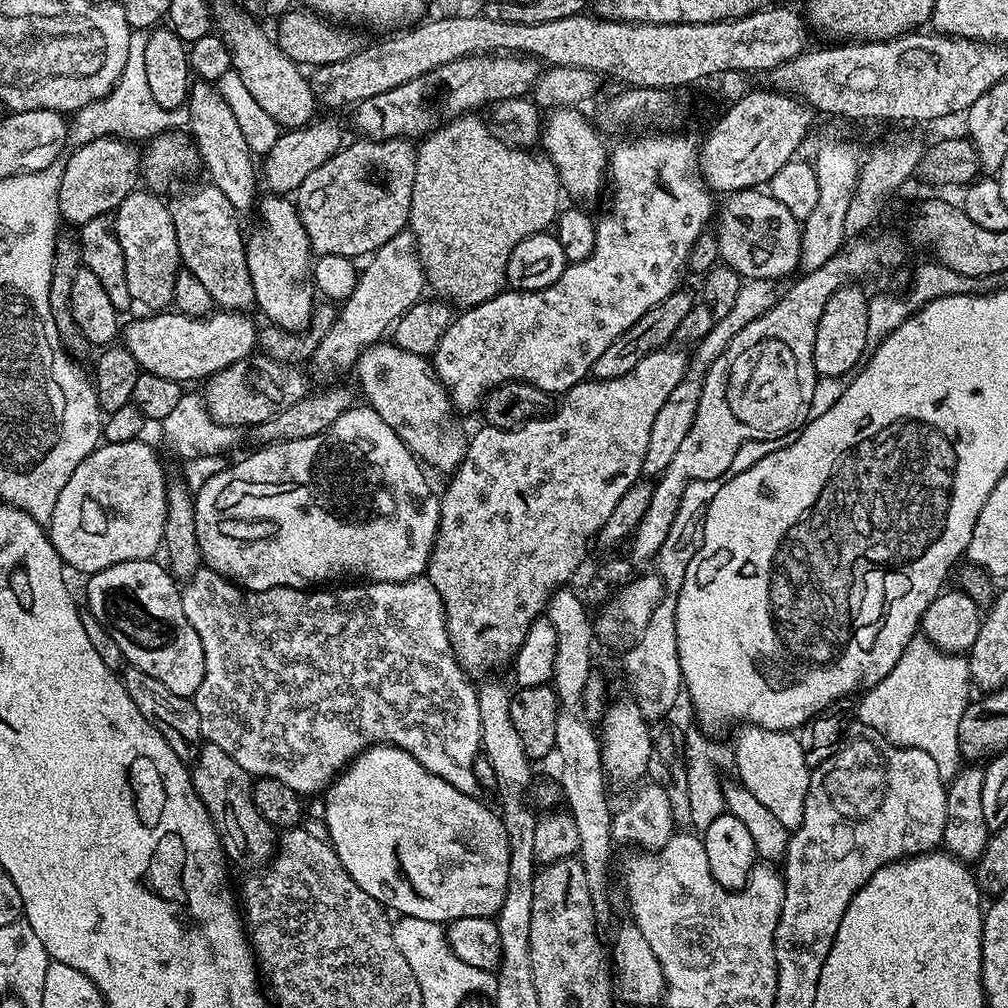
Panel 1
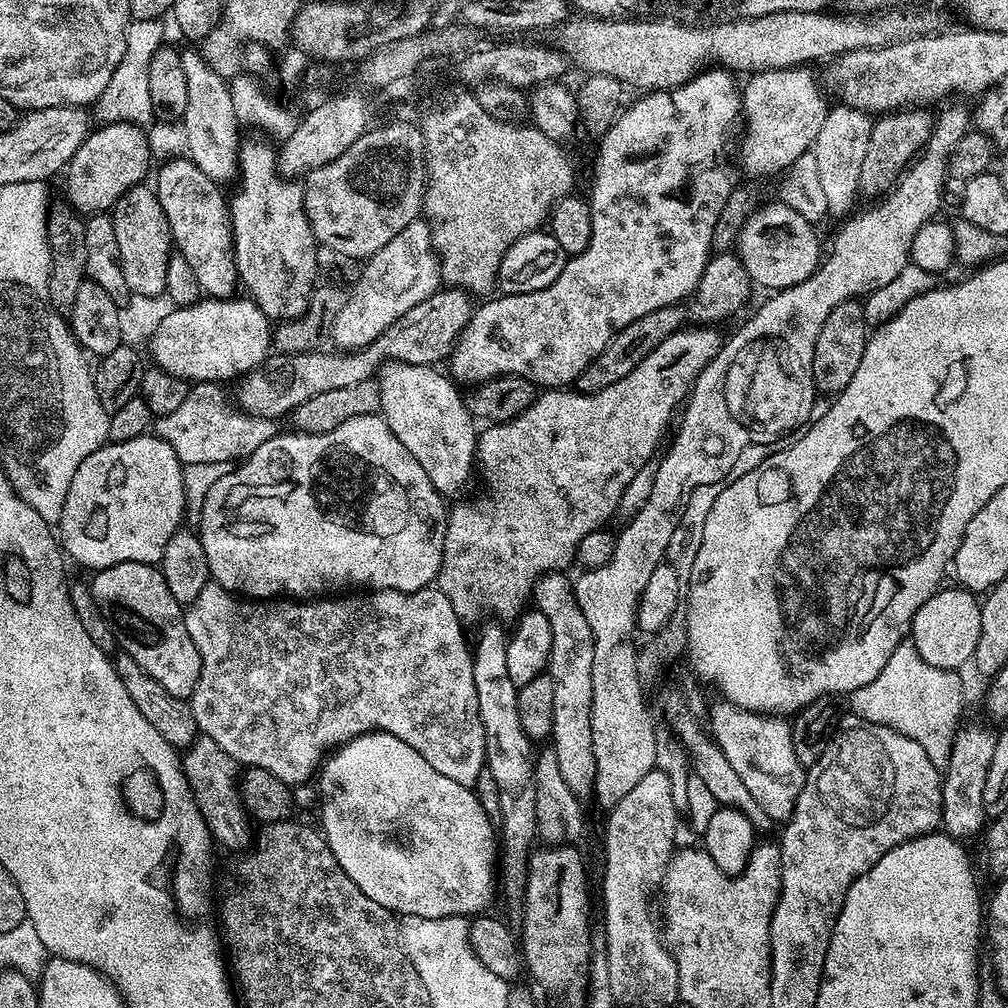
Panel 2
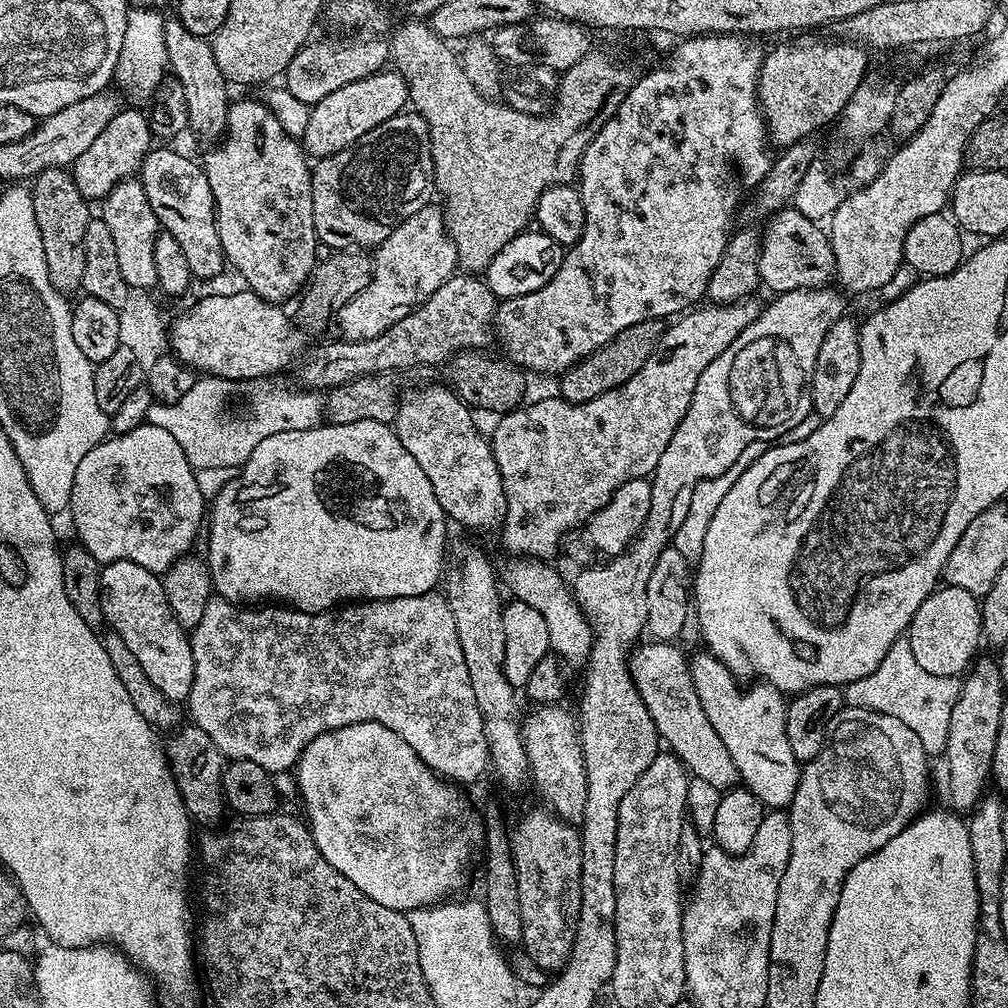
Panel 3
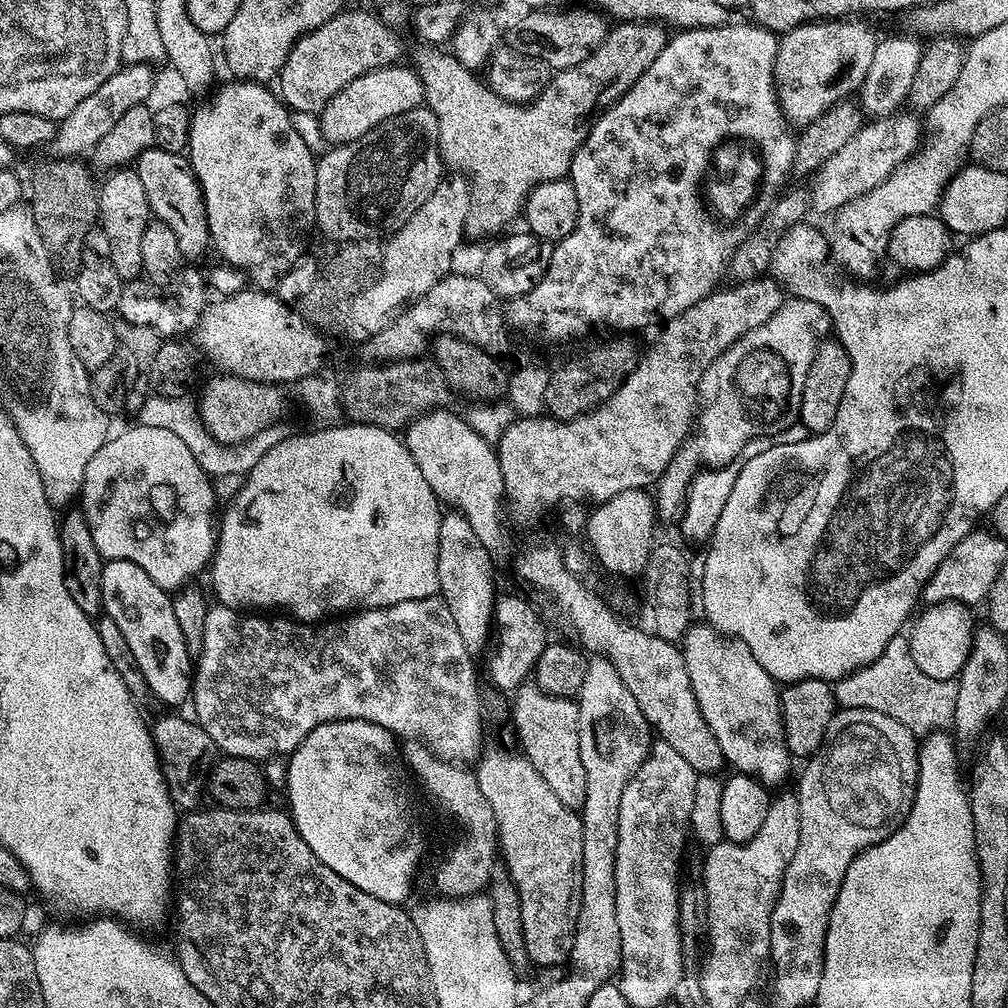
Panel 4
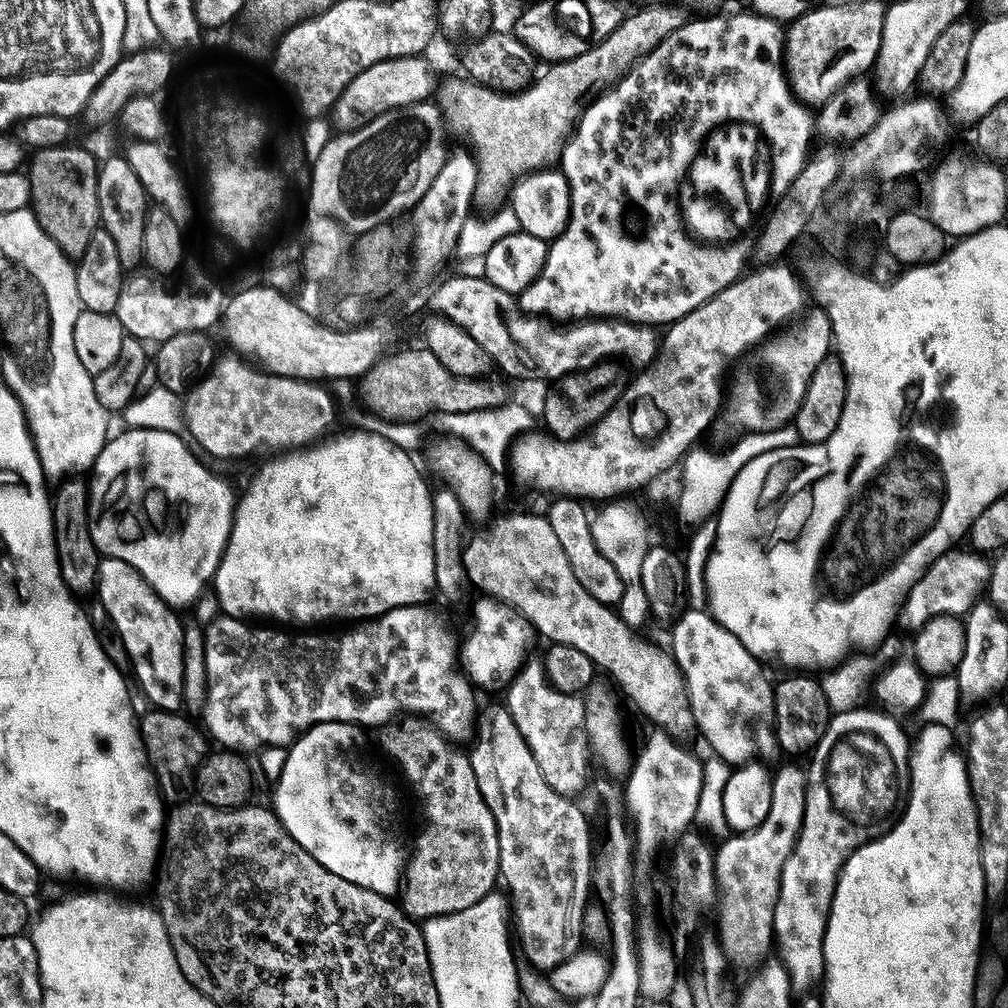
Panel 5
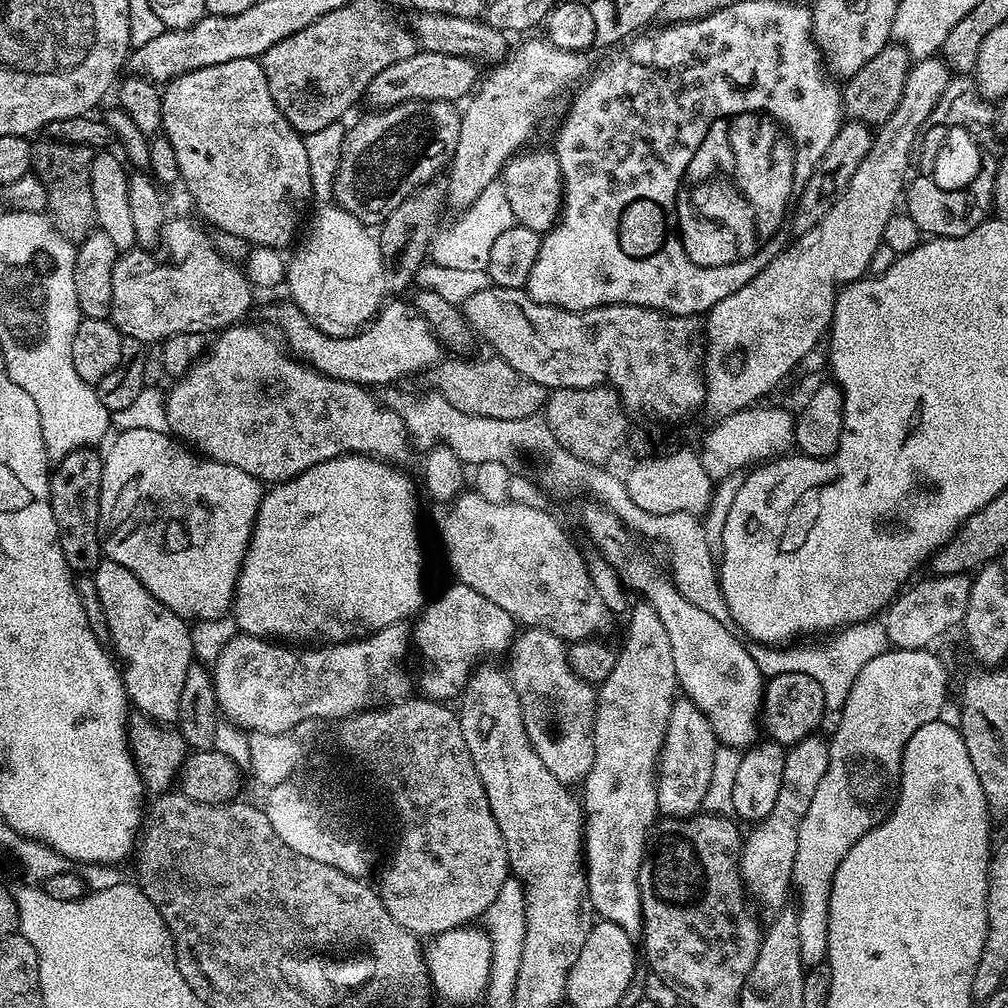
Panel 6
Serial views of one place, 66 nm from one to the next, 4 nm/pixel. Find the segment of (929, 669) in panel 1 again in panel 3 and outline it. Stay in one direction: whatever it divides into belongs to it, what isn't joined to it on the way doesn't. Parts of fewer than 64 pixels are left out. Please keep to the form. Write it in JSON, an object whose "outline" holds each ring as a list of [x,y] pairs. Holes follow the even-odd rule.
{"outline":[[[896,648],[894,650],[894,654],[890,656],[890,658],[886,658],[886,662],[883,662],[884,668],[882,670],[878,670],[878,674],[872,673],[872,678],[867,680],[866,682],[862,682],[860,684],[860,690],[862,690],[862,694],[860,694],[860,698],[858,700],[864,700],[864,708],[869,708],[871,712],[880,712],[883,708],[890,708],[890,710],[896,710],[896,708],[892,708],[892,706],[888,706],[888,704],[892,704],[892,702],[886,702],[886,706],[878,700],[878,696],[884,692],[886,696],[892,696],[892,688],[894,688],[894,682],[896,680],[918,680],[916,682],[916,688],[920,688],[924,694],[922,694],[922,698],[920,698],[920,706],[916,708],[918,712],[922,712],[922,714],[918,714],[918,716],[904,716],[906,718],[905,725],[910,726],[910,730],[918,730],[918,742],[922,742],[922,746],[924,747],[925,752],[928,753],[929,757],[936,758],[943,753],[944,747],[946,746],[946,742],[948,741],[948,731],[950,730],[950,714],[954,710],[954,702],[956,699],[952,697],[952,684],[950,682],[946,682],[946,677],[938,677],[934,674],[934,678],[932,678],[932,674],[928,674],[922,667],[914,666],[914,662],[912,662],[914,658],[910,658],[910,651],[906,652],[906,648]],[[900,656],[900,658],[898,658]],[[894,662],[896,664],[900,664],[900,666],[908,666],[906,670],[902,670],[902,674],[894,674]],[[912,670],[918,670],[918,674],[912,674]],[[918,676],[918,678],[916,678]],[[928,696],[930,696],[930,702],[928,702]],[[930,712],[930,714],[928,714]]]}

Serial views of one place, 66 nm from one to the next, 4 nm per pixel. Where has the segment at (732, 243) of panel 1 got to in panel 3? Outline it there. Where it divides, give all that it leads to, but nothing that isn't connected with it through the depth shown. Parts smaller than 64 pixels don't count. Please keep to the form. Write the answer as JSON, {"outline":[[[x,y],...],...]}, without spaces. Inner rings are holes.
{"outline":[[[787,206],[767,221],[760,245],[760,279],[772,294],[796,288],[823,288],[835,277],[836,259],[827,231],[806,218],[795,206]]]}

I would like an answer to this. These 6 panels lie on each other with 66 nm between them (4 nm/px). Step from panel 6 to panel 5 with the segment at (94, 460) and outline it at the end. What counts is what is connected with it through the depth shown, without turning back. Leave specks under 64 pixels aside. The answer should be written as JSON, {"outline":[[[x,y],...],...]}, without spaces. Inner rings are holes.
{"outline":[[[80,478],[65,479],[64,486],[57,492],[55,489],[52,500],[52,521],[54,522],[56,553],[62,570],[62,578],[73,594],[81,594],[80,592],[91,593],[95,589],[102,557],[100,551],[94,546],[94,538],[90,534],[88,480],[76,479]]]}

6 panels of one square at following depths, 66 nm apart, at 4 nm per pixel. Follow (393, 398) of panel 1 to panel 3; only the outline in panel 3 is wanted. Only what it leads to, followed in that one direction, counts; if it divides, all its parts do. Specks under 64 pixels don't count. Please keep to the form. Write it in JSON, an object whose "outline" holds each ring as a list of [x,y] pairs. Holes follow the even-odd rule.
{"outline":[[[428,384],[403,393],[396,409],[394,431],[402,446],[414,454],[414,462],[422,466],[426,478],[430,478],[434,498],[438,498],[445,517],[488,532],[501,527],[502,517],[506,515],[506,494],[491,443],[485,433],[483,436],[476,429],[472,416],[473,409],[451,387]]]}

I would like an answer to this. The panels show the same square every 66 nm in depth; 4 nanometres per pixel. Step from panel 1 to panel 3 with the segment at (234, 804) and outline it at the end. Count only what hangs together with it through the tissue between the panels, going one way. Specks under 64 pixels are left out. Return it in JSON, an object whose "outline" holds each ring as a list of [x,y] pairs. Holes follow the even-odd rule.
{"outline":[[[185,723],[169,736],[172,737],[166,740],[168,763],[172,770],[172,777],[175,778],[178,790],[182,794],[182,802],[186,806],[188,815],[197,825],[204,824],[200,826],[219,825],[220,815],[226,812],[224,791],[220,785],[226,767],[225,756],[216,749],[210,734],[206,734],[206,730],[202,730],[197,724]]]}

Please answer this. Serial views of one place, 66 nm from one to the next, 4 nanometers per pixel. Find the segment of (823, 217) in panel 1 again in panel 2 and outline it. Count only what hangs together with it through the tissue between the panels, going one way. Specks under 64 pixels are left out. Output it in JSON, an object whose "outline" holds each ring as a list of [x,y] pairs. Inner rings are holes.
{"outline":[[[843,102],[837,105],[837,108],[836,105],[829,107],[826,122],[822,130],[818,130],[818,138],[810,151],[818,162],[818,179],[822,191],[826,194],[827,215],[844,218],[857,207],[856,198],[858,199],[860,191],[859,175],[874,120],[862,108],[851,108]]]}

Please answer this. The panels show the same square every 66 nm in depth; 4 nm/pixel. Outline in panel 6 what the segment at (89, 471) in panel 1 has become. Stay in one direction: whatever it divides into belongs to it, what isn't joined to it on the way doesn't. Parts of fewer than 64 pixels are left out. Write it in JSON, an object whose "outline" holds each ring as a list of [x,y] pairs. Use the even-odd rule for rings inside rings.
{"outline":[[[134,429],[120,432],[116,437],[108,453],[105,451],[102,456],[100,546],[103,555],[118,562],[118,566],[126,566],[174,614],[189,622],[217,620],[232,607],[240,563],[248,552],[260,499],[265,494],[261,481],[246,474],[246,470],[238,470],[238,466],[197,454],[167,431]]]}

